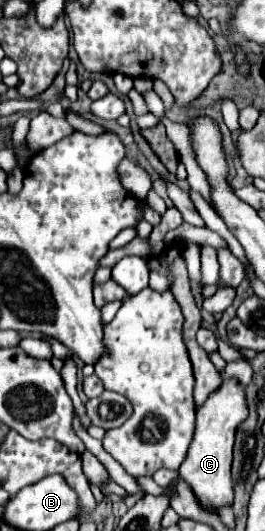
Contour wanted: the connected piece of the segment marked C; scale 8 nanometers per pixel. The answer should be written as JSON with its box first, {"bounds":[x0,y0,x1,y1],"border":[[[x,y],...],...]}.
{"bounds":[180,379,248,511],"border":[[[226,379],[222,385],[210,393],[210,397],[198,407],[196,411],[196,427],[194,439],[190,443],[188,455],[180,465],[180,477],[192,485],[198,501],[214,511],[220,505],[232,503],[232,479],[230,479],[230,465],[232,465],[232,447],[236,439],[236,431],[242,421],[248,417],[248,401],[246,391],[238,379]]]}

